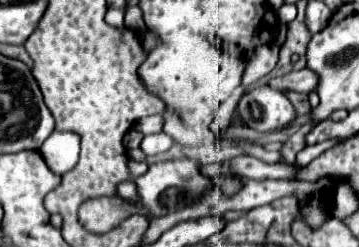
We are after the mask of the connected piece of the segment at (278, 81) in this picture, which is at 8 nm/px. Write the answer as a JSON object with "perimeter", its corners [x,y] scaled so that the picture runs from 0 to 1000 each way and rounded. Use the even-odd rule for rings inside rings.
{"perimeter":[[[847,275],[847,283],[830,283],[830,291],[808,291],[808,300],[791,300],[786,316],[763,316],[752,324],[752,340],[763,356],[780,356],[780,364],[825,364],[825,372],[875,372],[891,340],[891,308],[880,291],[869,291],[864,275]]]}

